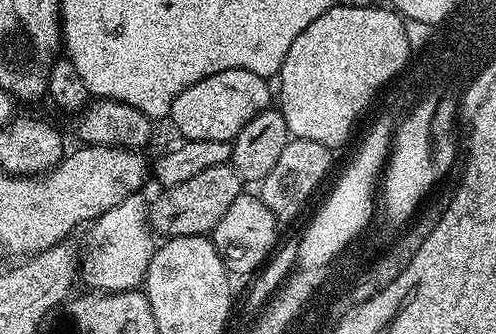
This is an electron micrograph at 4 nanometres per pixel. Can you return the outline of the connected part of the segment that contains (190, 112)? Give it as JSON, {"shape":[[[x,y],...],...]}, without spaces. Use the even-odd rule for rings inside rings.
{"shape":[[[220,70],[220,74],[212,74],[184,90],[176,97],[170,107],[169,123],[174,123],[174,128],[179,132],[179,137],[187,140],[229,140],[240,134],[244,126],[256,118],[262,111],[269,109],[270,88],[267,77],[252,74],[252,70]]]}

